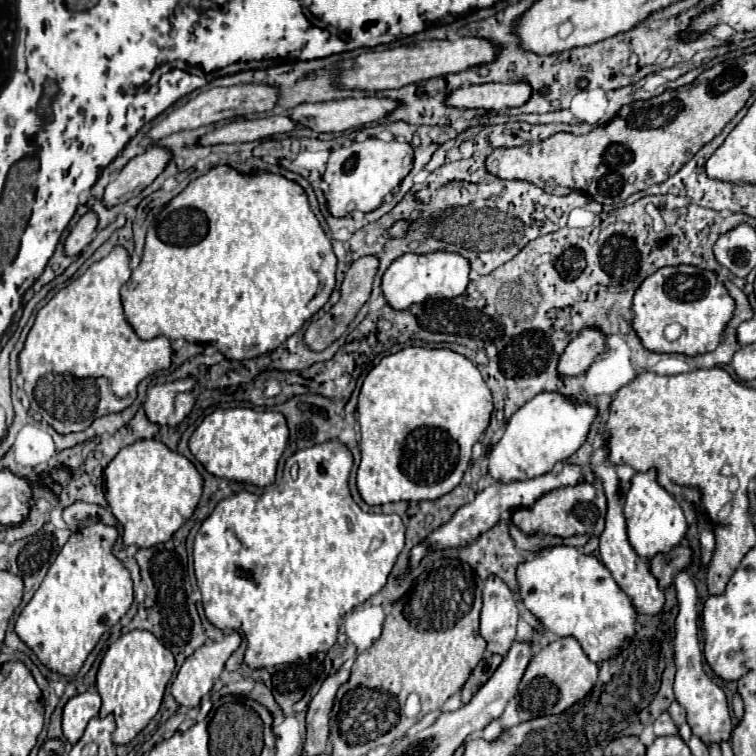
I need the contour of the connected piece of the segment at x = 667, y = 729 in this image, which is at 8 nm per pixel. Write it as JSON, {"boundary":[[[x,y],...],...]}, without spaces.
{"boundary":[[[663,712],[655,722],[655,736],[671,736],[671,734],[677,734],[677,726],[673,724],[671,716],[667,712]]]}

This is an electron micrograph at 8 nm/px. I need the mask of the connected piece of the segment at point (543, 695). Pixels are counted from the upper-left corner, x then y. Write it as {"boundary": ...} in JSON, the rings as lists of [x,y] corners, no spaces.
{"boundary":[[[571,636],[559,638],[547,644],[527,666],[527,672],[519,684],[519,716],[521,720],[533,720],[537,716],[561,714],[581,698],[589,694],[595,686],[599,666],[587,658],[579,642]]]}

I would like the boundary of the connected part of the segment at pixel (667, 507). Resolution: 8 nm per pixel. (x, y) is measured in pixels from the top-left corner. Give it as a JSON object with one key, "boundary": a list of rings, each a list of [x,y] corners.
{"boundary":[[[653,468],[637,472],[631,478],[631,488],[625,493],[625,520],[629,542],[643,558],[653,558],[657,552],[669,552],[687,534],[687,518],[681,504],[659,486],[657,470]]]}

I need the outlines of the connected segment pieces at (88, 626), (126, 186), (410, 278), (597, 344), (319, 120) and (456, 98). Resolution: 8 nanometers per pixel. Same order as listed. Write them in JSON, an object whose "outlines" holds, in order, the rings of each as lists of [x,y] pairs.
{"outlines":[[[[103,522],[73,532],[39,590],[17,616],[15,632],[19,638],[37,654],[41,664],[57,674],[77,674],[99,638],[117,624],[133,604],[131,574],[113,554],[117,536],[117,528]]],[[[159,146],[147,148],[145,154],[133,158],[113,178],[113,182],[105,188],[101,204],[105,208],[113,208],[117,204],[123,204],[129,198],[137,196],[145,186],[149,186],[163,172],[167,162],[169,162],[169,152],[167,150],[163,150]]],[[[453,252],[431,254],[403,254],[383,274],[383,296],[393,310],[407,310],[411,304],[419,304],[429,298],[455,298],[465,292],[469,284],[469,262]]],[[[585,328],[565,348],[565,354],[559,362],[559,372],[563,376],[575,376],[579,372],[585,372],[597,358],[597,352],[603,352],[603,348],[605,348],[605,336],[597,328]]],[[[363,96],[363,98],[345,98],[345,100],[333,100],[333,102],[315,102],[315,104],[299,104],[287,112],[287,116],[297,122],[299,126],[311,128],[313,132],[345,132],[351,128],[361,128],[365,124],[377,122],[379,118],[387,116],[391,110],[395,110],[399,102],[393,102],[389,98],[375,98],[375,96]]],[[[527,82],[515,84],[479,84],[467,86],[461,90],[453,90],[449,98],[445,98],[447,106],[453,108],[481,108],[481,110],[501,110],[521,106],[529,100],[531,86]]]]}

